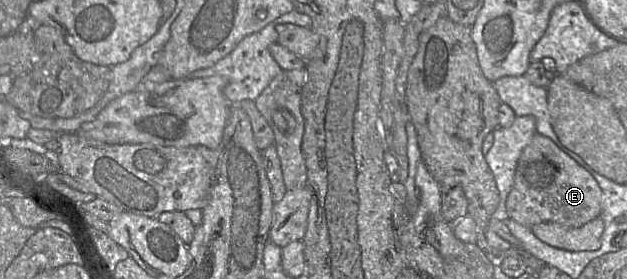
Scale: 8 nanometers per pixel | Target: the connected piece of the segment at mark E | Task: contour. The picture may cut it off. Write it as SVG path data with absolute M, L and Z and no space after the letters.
M536 133L518 161L514 185L506 199L509 219L527 228L553 222L581 227L601 214L602 190L595 178L550 138Z

